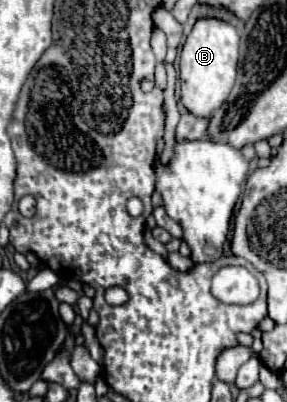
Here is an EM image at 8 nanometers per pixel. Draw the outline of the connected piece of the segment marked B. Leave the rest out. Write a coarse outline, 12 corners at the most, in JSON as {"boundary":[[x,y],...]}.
{"boundary":[[198,19],[180,53],[182,103],[212,115],[232,91],[240,37]]}

